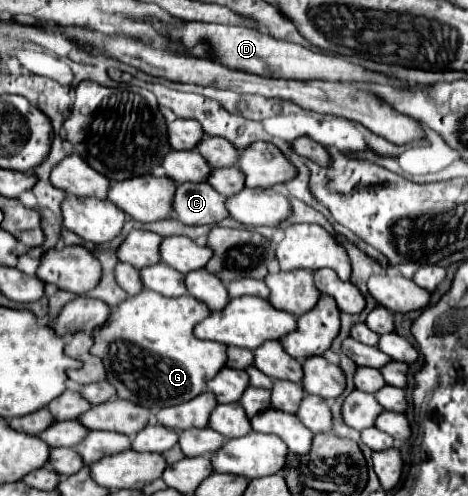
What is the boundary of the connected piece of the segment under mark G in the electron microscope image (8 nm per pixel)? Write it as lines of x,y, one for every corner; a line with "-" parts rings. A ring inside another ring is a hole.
141,290
137,296
127,298
115,310
111,310
109,320
97,330
93,330
91,354
103,360
107,370
107,380
117,390
117,398
125,398
133,404
153,410
187,402
197,394
201,394
207,382
225,366
227,346
209,340
197,340
193,336
193,326
203,318
207,318
209,314
211,314
209,308
203,306
203,302
197,302
189,294
179,298
167,298
153,290

